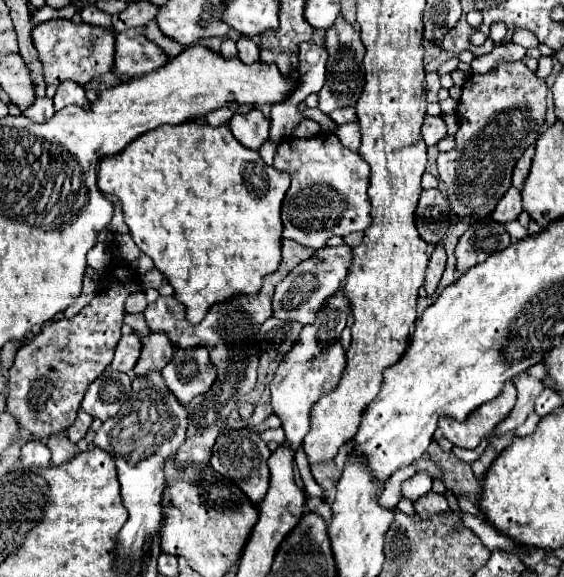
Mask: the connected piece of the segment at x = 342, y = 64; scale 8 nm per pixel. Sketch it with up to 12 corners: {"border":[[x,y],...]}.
{"border":[[342,16],[326,30],[318,108],[356,106],[364,46]]}

